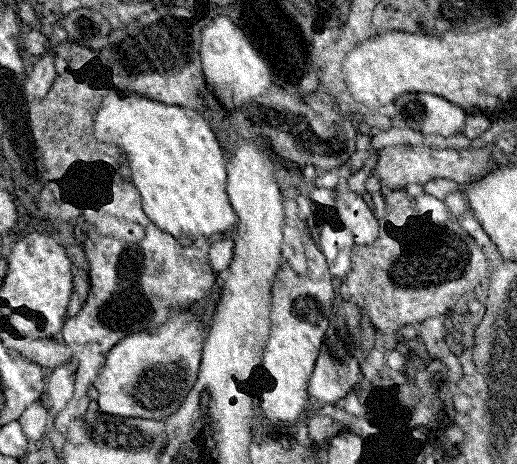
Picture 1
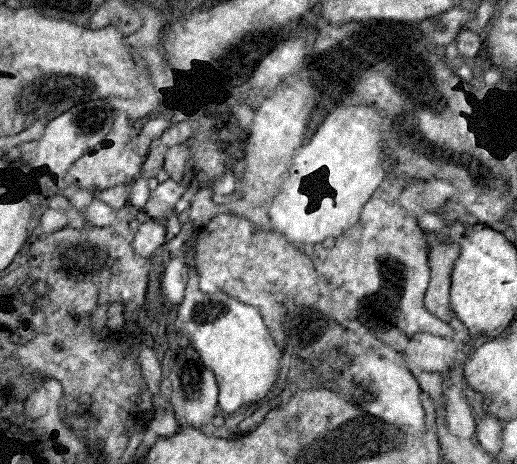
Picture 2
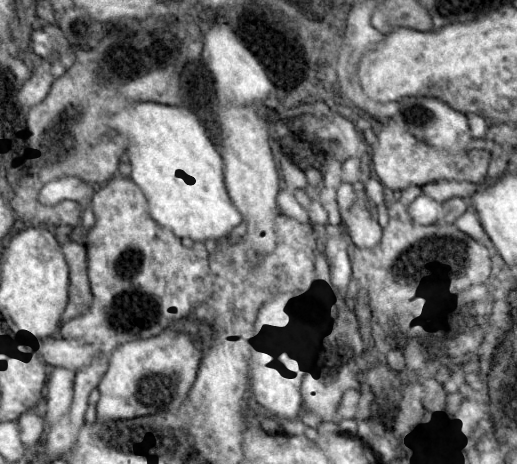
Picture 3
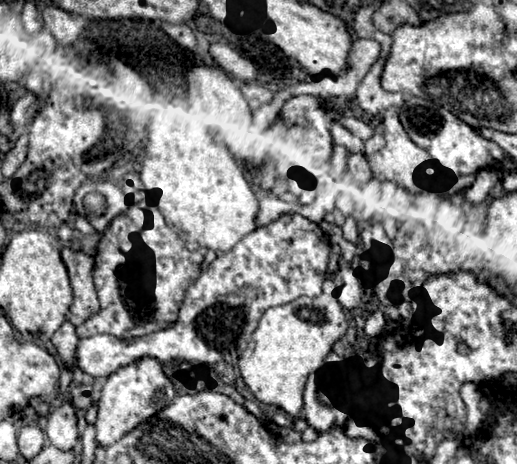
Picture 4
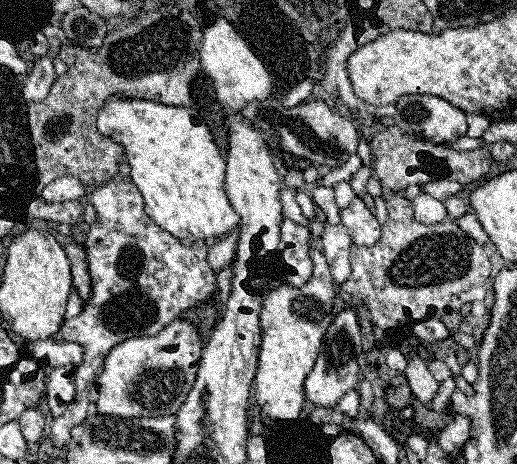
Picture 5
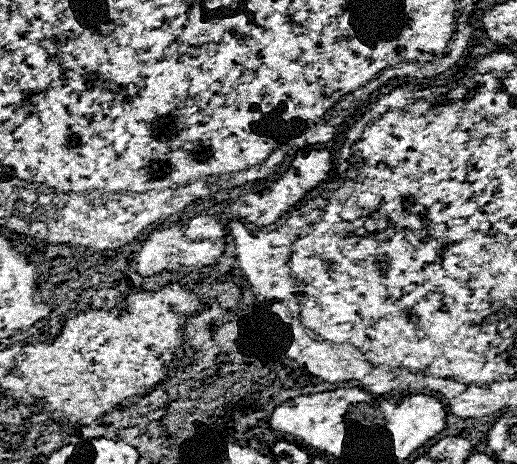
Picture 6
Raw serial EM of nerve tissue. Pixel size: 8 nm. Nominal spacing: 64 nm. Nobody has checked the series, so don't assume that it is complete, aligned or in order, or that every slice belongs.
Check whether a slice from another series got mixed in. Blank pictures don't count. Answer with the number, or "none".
6

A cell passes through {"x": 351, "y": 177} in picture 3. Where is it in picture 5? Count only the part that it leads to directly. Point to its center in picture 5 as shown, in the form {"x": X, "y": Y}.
{"x": 344, "y": 173}

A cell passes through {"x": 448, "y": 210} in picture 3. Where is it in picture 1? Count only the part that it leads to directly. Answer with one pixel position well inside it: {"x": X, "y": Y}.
{"x": 455, "y": 200}

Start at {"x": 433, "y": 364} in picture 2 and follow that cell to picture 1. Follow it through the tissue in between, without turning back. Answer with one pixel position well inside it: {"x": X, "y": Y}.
{"x": 44, "y": 353}

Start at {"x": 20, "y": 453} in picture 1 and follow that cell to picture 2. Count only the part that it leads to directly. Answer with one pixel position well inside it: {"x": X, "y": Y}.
{"x": 516, "y": 437}

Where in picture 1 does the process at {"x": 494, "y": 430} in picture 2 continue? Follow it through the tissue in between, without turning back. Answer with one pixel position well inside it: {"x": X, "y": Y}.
{"x": 33, "y": 422}

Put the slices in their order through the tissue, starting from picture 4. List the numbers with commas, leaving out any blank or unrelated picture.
4, 2, 3, 5, 1

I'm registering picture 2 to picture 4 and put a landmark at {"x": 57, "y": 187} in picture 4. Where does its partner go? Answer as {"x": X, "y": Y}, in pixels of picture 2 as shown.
{"x": 464, "y": 184}

